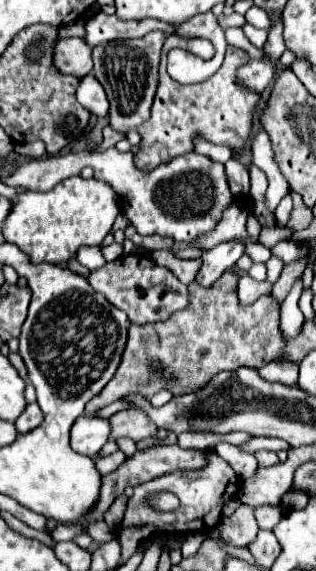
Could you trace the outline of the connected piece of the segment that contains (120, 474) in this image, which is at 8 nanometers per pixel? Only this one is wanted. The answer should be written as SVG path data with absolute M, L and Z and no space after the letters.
M173 443L173 445L155 445L155 447L149 447L145 451L137 451L135 455L127 457L127 461L119 469L115 469L113 473L109 473L109 475L105 475L101 479L101 495L97 499L97 507L93 507L93 511L89 511L89 519L85 519L85 523L95 523L95 521L103 519L103 513L111 507L111 503L115 501L115 498L125 491L125 487L137 487L141 483L147 483L147 481L151 481L155 477L173 473L177 469L197 471L197 469L205 467L207 457L209 457L207 451L201 451L201 449L187 449L185 451L177 443Z

